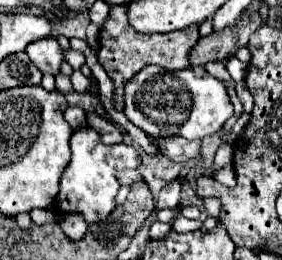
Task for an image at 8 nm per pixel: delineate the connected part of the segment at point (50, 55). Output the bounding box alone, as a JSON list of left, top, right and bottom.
[26,38,64,76]

